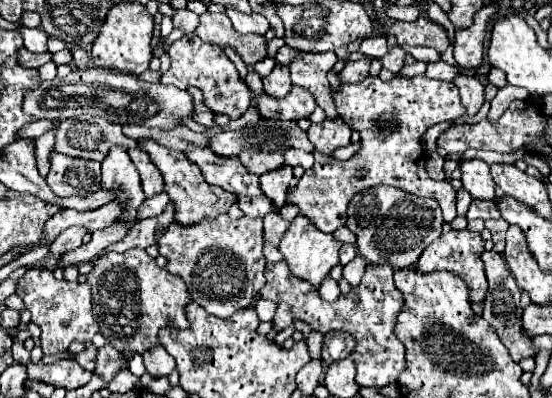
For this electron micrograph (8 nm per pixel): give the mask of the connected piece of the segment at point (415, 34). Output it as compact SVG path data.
M420 16L416 22L396 22L392 36L396 36L400 46L430 46L438 52L444 52L450 44L444 28L428 16Z

